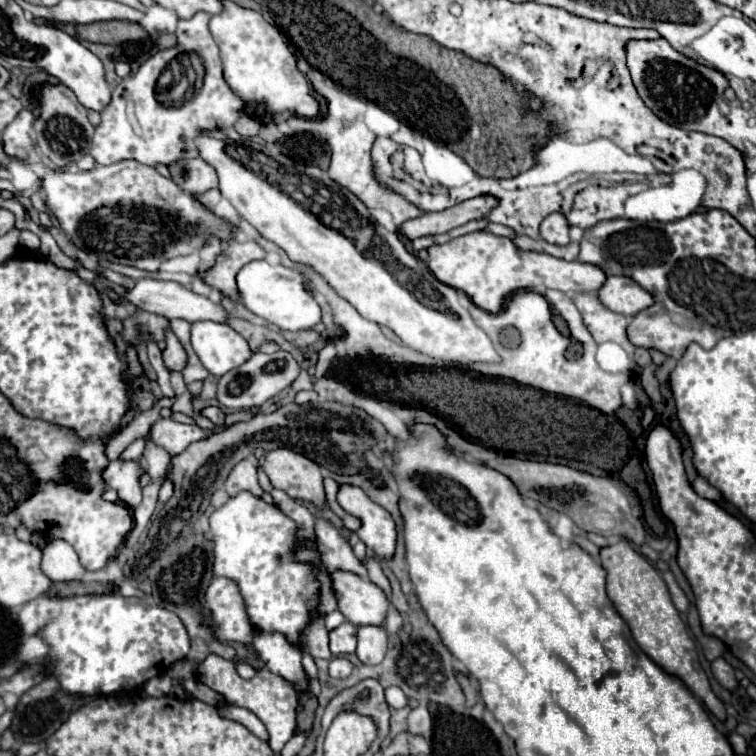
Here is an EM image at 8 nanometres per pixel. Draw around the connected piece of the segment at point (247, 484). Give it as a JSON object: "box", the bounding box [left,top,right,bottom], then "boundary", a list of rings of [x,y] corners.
{"box":[226,459,264,497],"boundary":[[[244,459],[232,469],[232,473],[226,479],[226,491],[230,497],[238,495],[240,491],[250,491],[256,497],[262,497],[264,491],[258,485],[258,473],[252,459]]]}

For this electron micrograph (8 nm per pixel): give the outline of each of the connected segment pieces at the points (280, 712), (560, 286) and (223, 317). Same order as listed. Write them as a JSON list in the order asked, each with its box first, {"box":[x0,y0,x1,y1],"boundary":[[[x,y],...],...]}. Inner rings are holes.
[{"box":[198,653,298,753],"boundary":[[[214,653],[208,655],[204,661],[200,661],[198,669],[200,669],[204,683],[210,689],[214,689],[216,693],[220,693],[228,705],[238,705],[238,707],[252,711],[266,725],[268,735],[270,735],[268,743],[270,743],[274,753],[280,753],[282,747],[288,743],[288,739],[294,735],[294,729],[296,729],[298,695],[296,695],[296,689],[292,687],[292,683],[286,681],[284,677],[280,677],[280,675],[274,675],[268,669],[260,669],[252,679],[242,679],[236,673],[232,661],[224,659],[220,655],[214,655]]]},{"box":[428,231,606,313],"boundary":[[[472,231],[444,245],[428,247],[428,269],[438,281],[464,291],[474,305],[488,313],[500,313],[508,295],[516,291],[532,291],[538,285],[564,293],[598,291],[606,279],[606,273],[600,267],[580,261],[562,261],[548,253],[522,251],[510,239],[492,235],[490,231]]]},{"box":[126,279,230,323],"boundary":[[[138,279],[134,289],[128,291],[126,299],[130,303],[134,303],[138,309],[162,315],[166,319],[184,319],[188,323],[198,323],[198,321],[214,321],[214,323],[228,323],[230,315],[224,307],[212,303],[208,297],[198,295],[190,289],[186,289],[180,283],[172,283],[172,281],[156,281],[156,279]]]}]

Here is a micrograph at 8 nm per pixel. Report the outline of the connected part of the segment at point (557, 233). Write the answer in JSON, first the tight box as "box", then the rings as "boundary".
{"box":[540,213,570,245],"boundary":[[[562,213],[548,215],[540,225],[540,237],[554,245],[568,245],[570,243],[570,225]]]}

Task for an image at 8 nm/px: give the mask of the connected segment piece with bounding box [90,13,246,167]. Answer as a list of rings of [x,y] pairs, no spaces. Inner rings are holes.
[[[196,13],[192,19],[178,21],[178,43],[152,55],[136,73],[124,77],[112,91],[112,101],[100,115],[102,123],[96,127],[92,139],[90,153],[96,163],[112,165],[134,159],[148,167],[170,167],[180,159],[198,157],[196,137],[206,129],[234,127],[244,113],[246,103],[224,81],[220,51],[208,31],[208,21],[208,13]],[[192,61],[202,61],[204,75],[196,75],[194,67],[190,67]],[[168,73],[172,75],[168,77]]]

